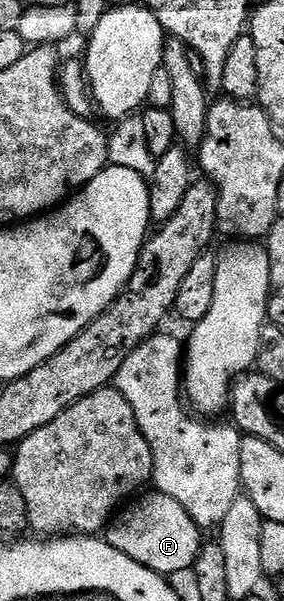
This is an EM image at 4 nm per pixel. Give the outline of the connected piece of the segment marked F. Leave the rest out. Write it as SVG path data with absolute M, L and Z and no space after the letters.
M157 492L150 494L139 497L130 511L123 509L105 529L104 539L120 553L160 575L170 578L178 572L187 573L203 548L203 531L174 498Z

